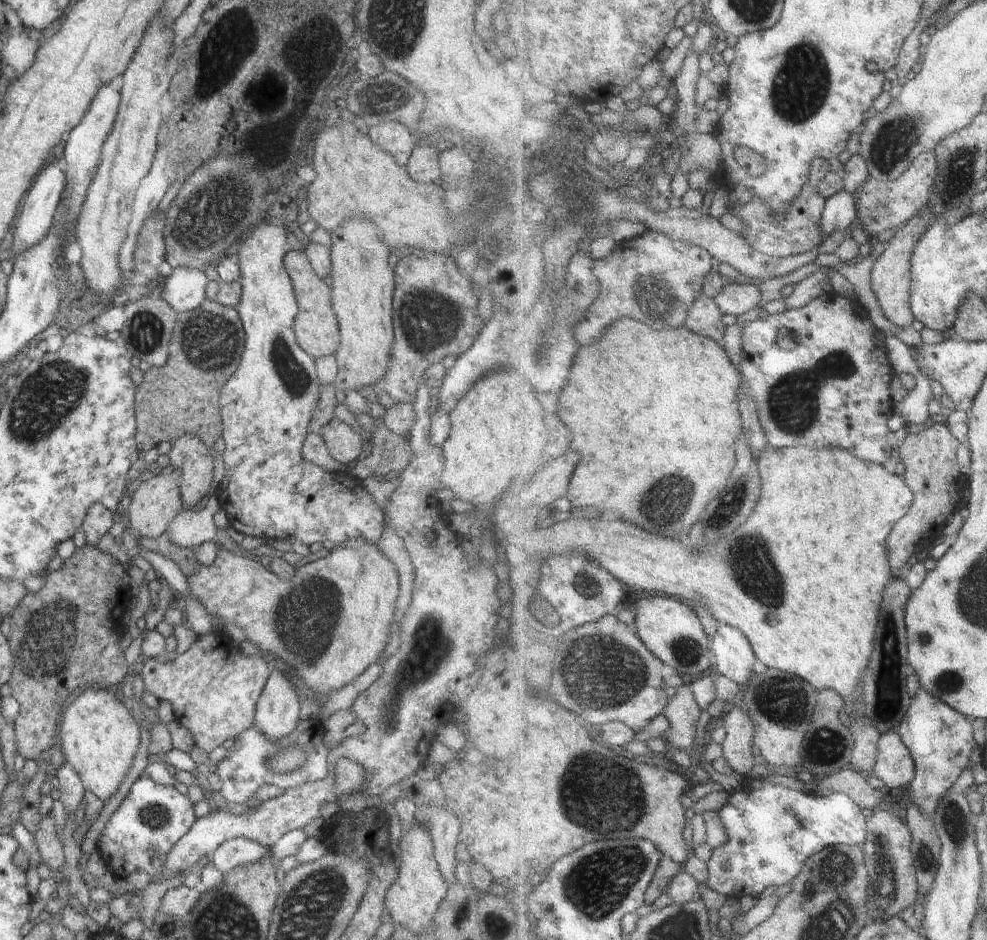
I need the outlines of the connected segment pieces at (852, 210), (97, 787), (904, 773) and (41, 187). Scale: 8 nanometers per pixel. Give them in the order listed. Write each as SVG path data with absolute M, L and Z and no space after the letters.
M844 189L826 202L825 216L822 228L826 237L834 232L846 232L847 228L858 218L859 195L852 194Z
M87 689L72 698L59 725L59 742L65 762L77 773L85 790L101 801L110 801L133 766L140 748L140 720L114 694L102 689Z
M898 729L883 733L874 774L885 782L887 789L902 788L916 780L917 762Z
M51 164L48 168L44 168L36 176L34 184L31 185L29 192L24 198L24 202L20 207L18 216L13 222L12 229L14 230L14 239L19 238L22 241L19 249L13 247L14 239L12 243L12 258L13 262L24 250L29 250L32 246L39 244L50 232L56 210L58 209L59 203L63 190L65 188L65 174L58 168Z

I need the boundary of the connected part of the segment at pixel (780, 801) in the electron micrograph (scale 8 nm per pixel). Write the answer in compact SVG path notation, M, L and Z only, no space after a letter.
M746 774L744 790L730 793L732 798L719 812L730 842L713 849L708 886L726 898L759 897L770 886L784 886L798 878L806 862L823 849L866 842L868 817L849 794L834 793L828 797L776 784L750 788L751 780Z

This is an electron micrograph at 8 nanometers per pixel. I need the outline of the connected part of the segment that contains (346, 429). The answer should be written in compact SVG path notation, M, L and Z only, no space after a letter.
M338 418L332 419L320 430L320 436L326 444L330 456L342 465L353 464L362 454L363 440L350 426Z

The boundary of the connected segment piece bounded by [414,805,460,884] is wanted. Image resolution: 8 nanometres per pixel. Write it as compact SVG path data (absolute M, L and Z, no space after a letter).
M423 805L418 807L414 817L414 824L421 825L436 844L436 863L440 873L447 884L454 884L454 860L456 838L460 834L460 820L456 814L448 812L446 808L436 805Z

